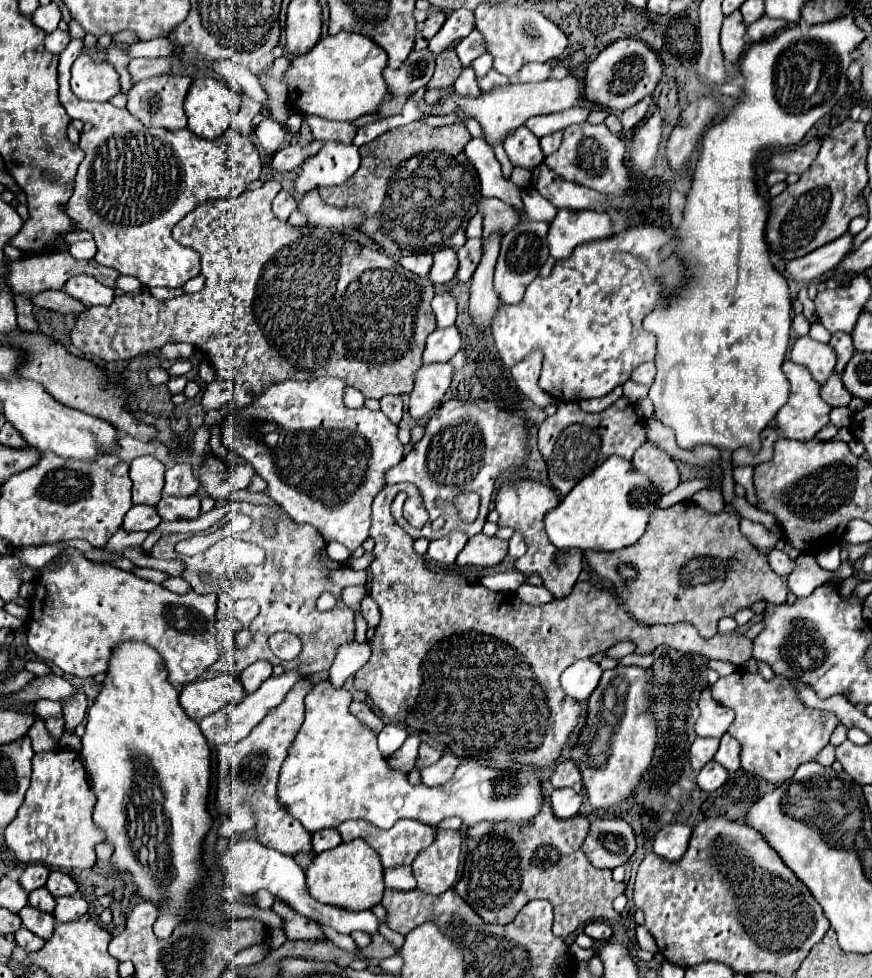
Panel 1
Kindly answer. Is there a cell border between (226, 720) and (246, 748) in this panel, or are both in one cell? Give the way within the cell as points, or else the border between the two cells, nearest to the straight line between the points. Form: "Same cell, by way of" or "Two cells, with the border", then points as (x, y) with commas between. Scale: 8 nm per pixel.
Two cells, with the border (217, 749), (226, 744), (239, 742), (242, 738), (245, 738), (272, 708), (282, 704), (286, 696), (298, 684)

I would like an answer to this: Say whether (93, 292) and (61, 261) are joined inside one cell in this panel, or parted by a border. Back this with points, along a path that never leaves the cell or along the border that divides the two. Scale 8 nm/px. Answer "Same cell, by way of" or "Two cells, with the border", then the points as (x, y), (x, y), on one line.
Two cells, with the border (63, 289), (65, 283), (72, 276), (83, 273), (91, 274), (98, 282), (115, 289)

